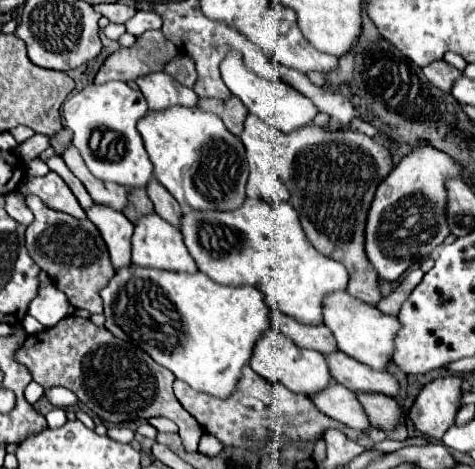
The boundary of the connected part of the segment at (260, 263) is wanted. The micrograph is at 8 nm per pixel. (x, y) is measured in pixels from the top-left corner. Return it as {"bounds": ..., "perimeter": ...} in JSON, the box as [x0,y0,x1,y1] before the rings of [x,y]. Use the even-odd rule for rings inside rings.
{"bounds":[180,199,348,323],"perimeter":[[[246,199],[242,207],[234,211],[190,211],[182,215],[180,231],[188,253],[194,257],[198,271],[222,285],[252,285],[262,291],[266,303],[300,323],[322,323],[322,297],[330,291],[344,291],[348,285],[348,271],[342,263],[318,253],[306,239],[298,213],[290,203],[266,203],[260,199]]]}

